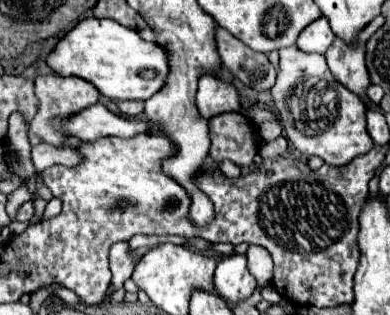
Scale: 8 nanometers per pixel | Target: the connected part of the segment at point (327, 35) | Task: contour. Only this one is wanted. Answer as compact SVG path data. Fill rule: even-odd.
M321 17L313 25L309 25L307 29L301 31L301 35L297 37L297 47L307 53L325 53L331 47L333 39L335 39L335 35L333 35L327 19Z

